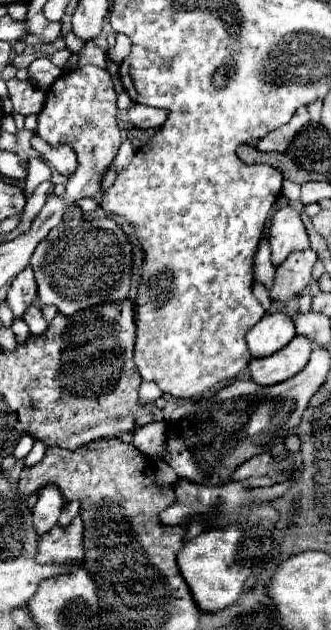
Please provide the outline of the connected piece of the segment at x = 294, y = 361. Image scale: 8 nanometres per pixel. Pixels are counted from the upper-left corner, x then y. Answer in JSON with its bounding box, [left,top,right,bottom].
[249,336,313,386]

